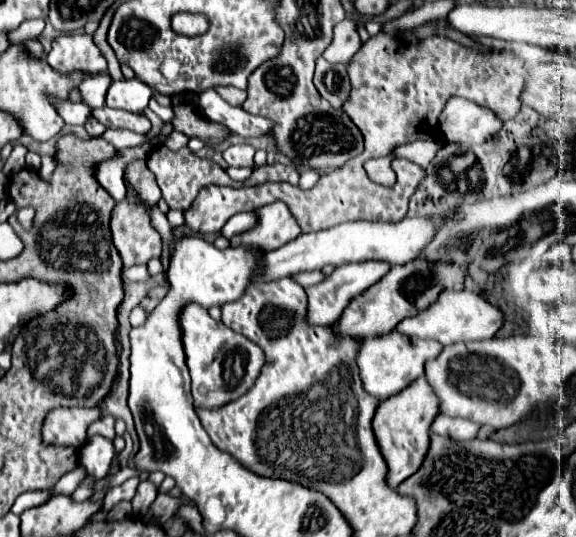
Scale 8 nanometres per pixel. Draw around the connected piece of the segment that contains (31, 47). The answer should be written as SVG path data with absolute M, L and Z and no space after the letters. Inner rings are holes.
M35 38L35 40L25 40L21 44L25 48L25 52L31 56L31 58L45 58L45 52L43 52L43 46L41 42Z

